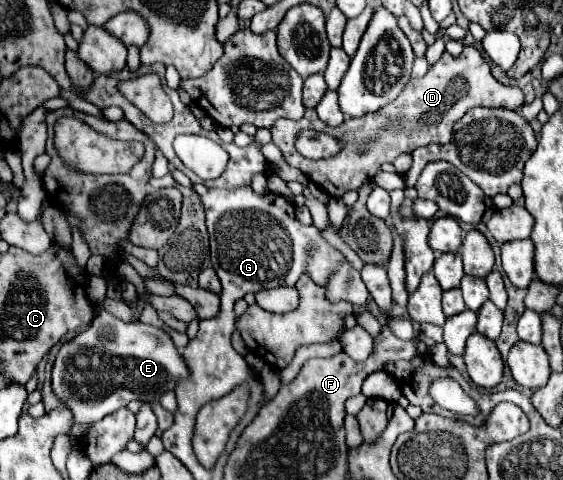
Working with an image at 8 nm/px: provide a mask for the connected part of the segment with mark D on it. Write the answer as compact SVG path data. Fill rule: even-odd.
M464 46L458 58L444 52L440 60L434 66L430 66L426 76L410 80L394 102L390 102L388 106L380 108L374 114L348 118L342 126L330 128L318 120L314 110L306 110L304 118L298 122L284 120L284 118L276 120L270 132L272 132L272 142L282 150L290 166L302 170L328 196L340 198L344 192L358 190L366 180L374 178L374 174L380 170L380 164L394 162L400 154L410 154L418 146L426 146L434 142L446 144L452 138L452 126L468 110L476 106L518 110L522 104L524 104L524 94L520 88L504 86L492 76L484 50L474 46ZM304 130L336 136L338 140L344 140L344 148L338 152L338 156L332 158L322 158L322 160L306 158L296 150L296 136Z

